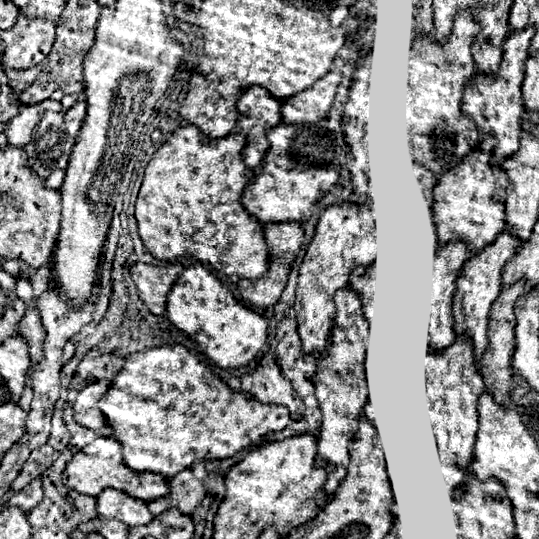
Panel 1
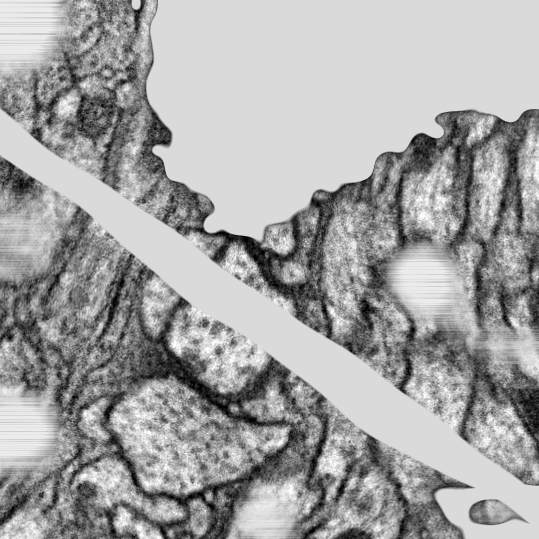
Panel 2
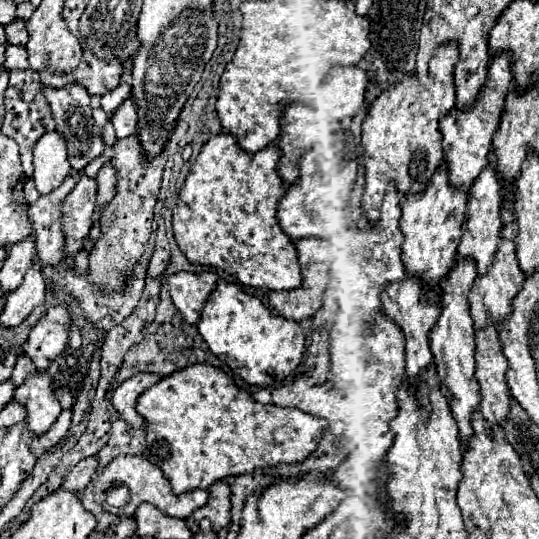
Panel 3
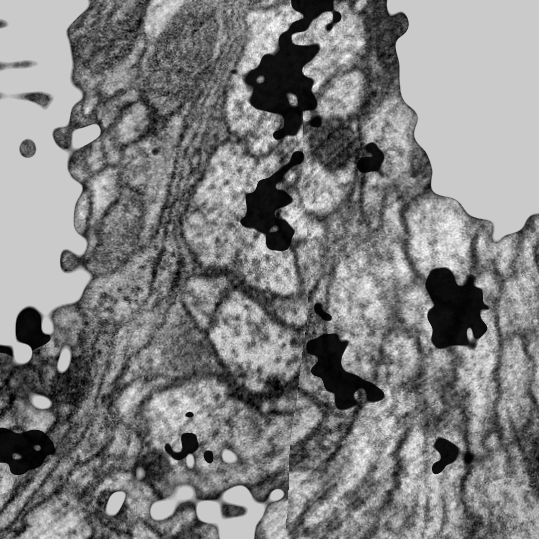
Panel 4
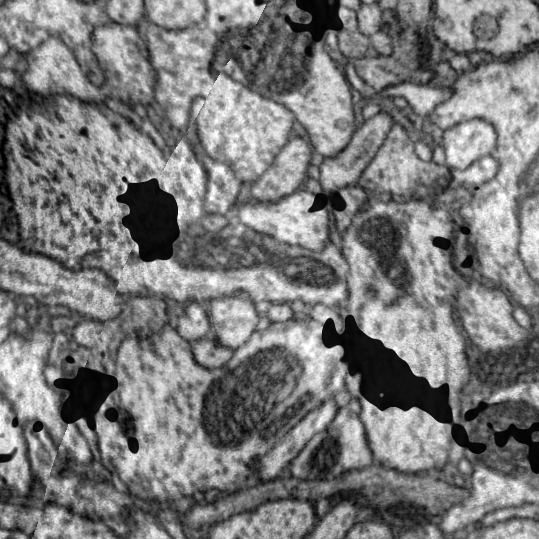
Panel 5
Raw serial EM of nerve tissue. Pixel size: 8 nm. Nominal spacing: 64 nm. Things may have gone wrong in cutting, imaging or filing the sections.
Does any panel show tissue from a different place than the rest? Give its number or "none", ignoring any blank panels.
5

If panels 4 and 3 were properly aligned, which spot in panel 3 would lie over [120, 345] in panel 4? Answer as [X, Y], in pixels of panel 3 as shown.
[117, 341]

